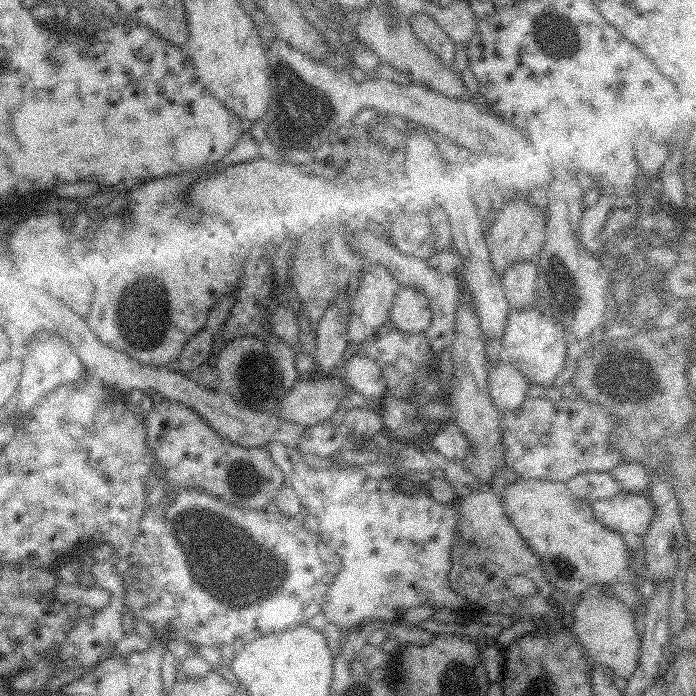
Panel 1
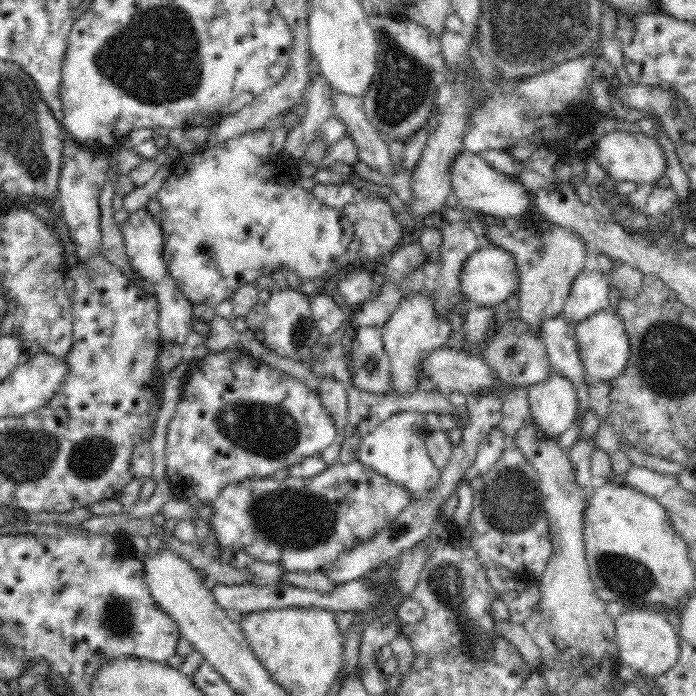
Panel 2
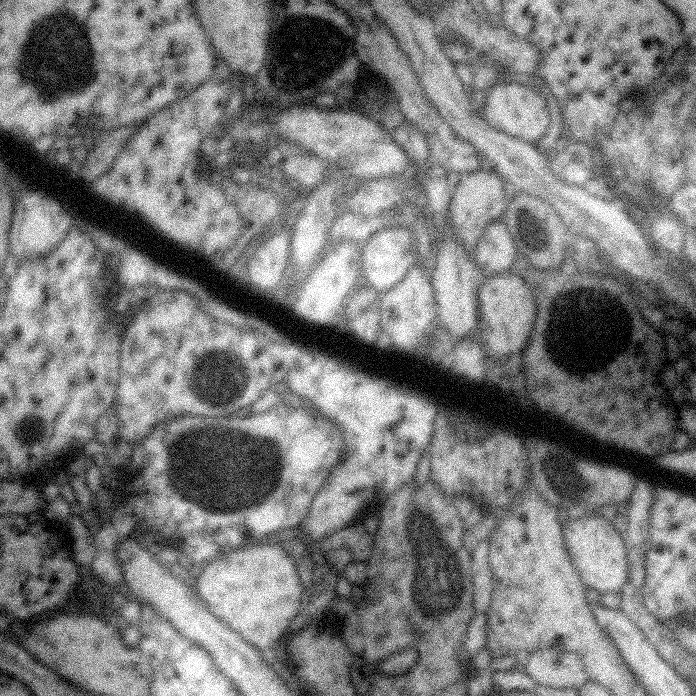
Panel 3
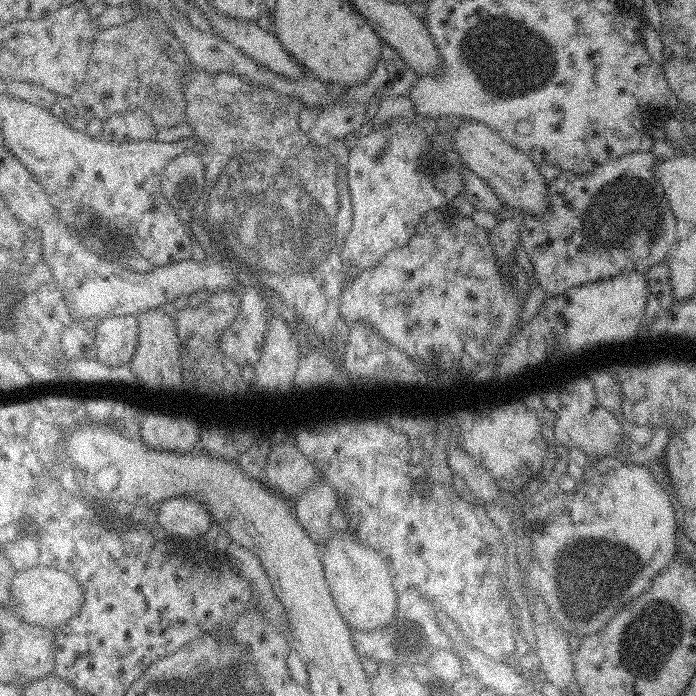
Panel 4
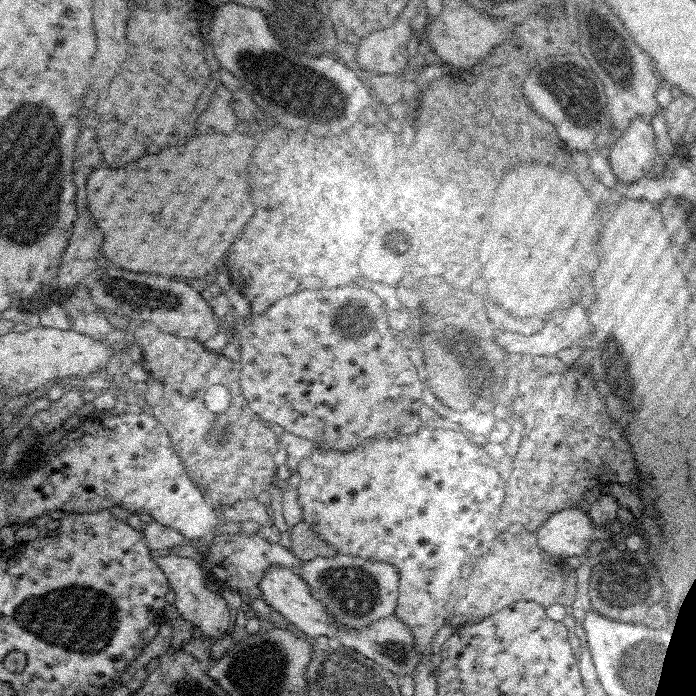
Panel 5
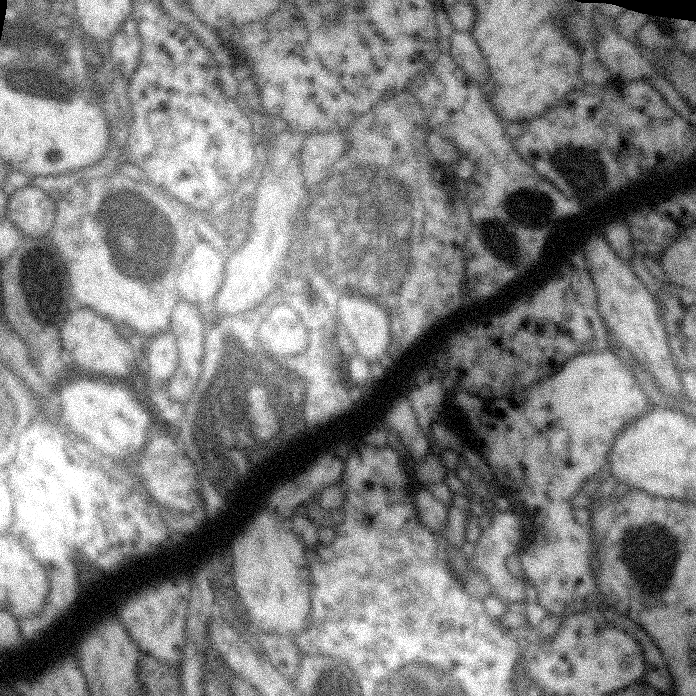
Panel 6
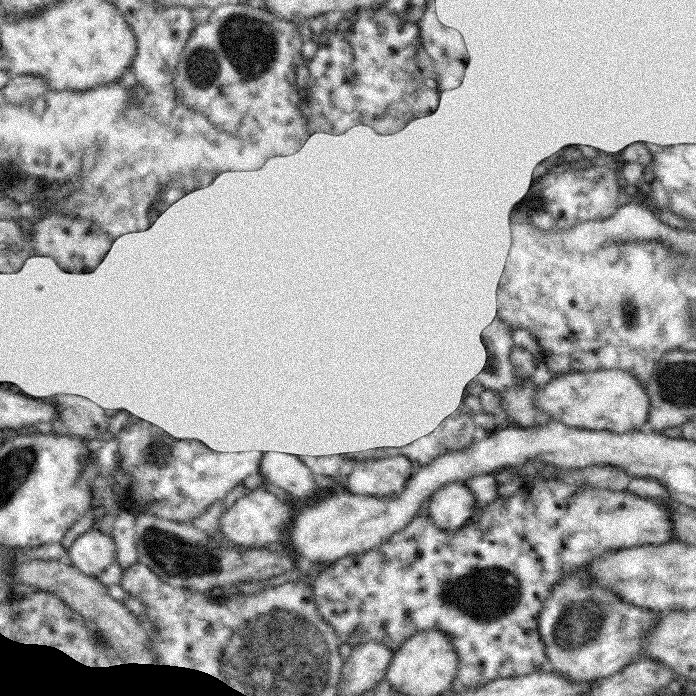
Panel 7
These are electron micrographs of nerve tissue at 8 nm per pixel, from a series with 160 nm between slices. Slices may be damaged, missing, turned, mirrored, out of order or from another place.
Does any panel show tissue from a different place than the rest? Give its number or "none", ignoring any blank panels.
5

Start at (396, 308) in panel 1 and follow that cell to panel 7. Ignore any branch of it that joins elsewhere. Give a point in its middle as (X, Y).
(385, 478)

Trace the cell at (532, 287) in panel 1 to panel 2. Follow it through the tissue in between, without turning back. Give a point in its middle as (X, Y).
(590, 293)

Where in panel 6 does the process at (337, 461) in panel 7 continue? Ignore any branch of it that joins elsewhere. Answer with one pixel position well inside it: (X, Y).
(184, 323)

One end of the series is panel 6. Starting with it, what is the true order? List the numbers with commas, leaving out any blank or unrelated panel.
6, 7, 4, 2, 3, 1

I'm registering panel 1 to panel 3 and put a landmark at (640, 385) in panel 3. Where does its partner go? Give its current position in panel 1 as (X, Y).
(683, 427)

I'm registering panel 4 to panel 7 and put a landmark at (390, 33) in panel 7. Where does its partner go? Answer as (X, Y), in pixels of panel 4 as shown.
(529, 270)

